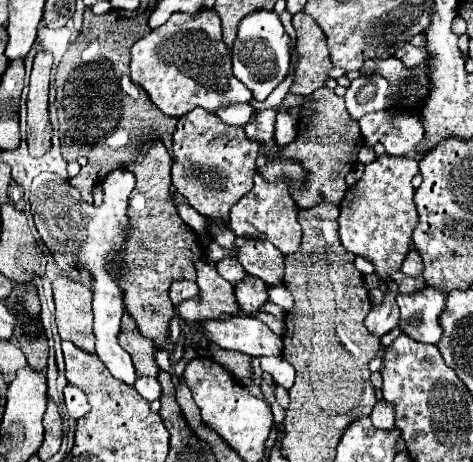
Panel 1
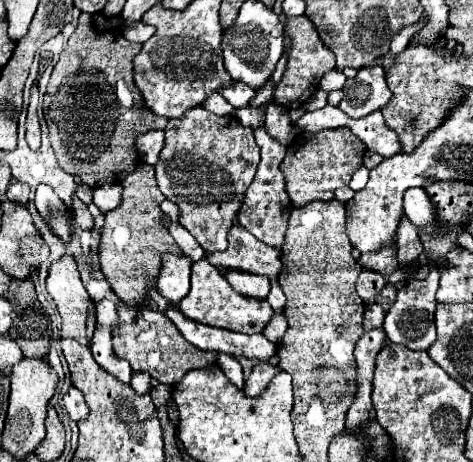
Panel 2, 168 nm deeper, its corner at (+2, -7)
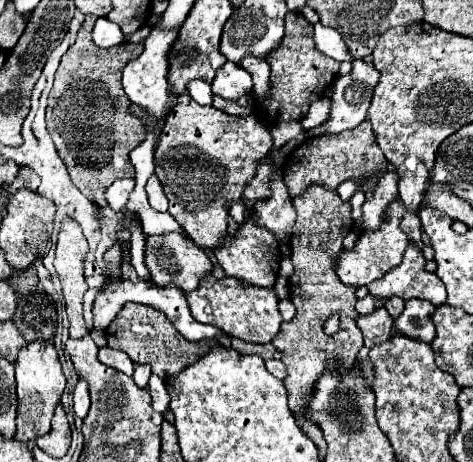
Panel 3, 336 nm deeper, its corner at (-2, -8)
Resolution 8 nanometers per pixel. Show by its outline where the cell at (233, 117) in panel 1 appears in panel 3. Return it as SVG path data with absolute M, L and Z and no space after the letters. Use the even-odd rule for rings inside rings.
M194 80L192 86L188 86L188 94L192 100L196 100L202 106L212 106L212 90L210 84L204 84L202 80Z

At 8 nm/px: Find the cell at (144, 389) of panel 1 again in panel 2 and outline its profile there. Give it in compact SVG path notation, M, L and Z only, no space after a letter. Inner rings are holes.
M134 373L130 385L132 385L132 389L134 389L136 393L144 395L144 393L150 391L150 375L148 375L148 373Z

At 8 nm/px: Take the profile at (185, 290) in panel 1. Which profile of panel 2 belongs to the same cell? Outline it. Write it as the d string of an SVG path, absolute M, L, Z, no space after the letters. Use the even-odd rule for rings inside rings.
M168 253L162 257L160 275L158 275L158 291L168 303L180 303L190 291L190 267L192 259L188 255Z

